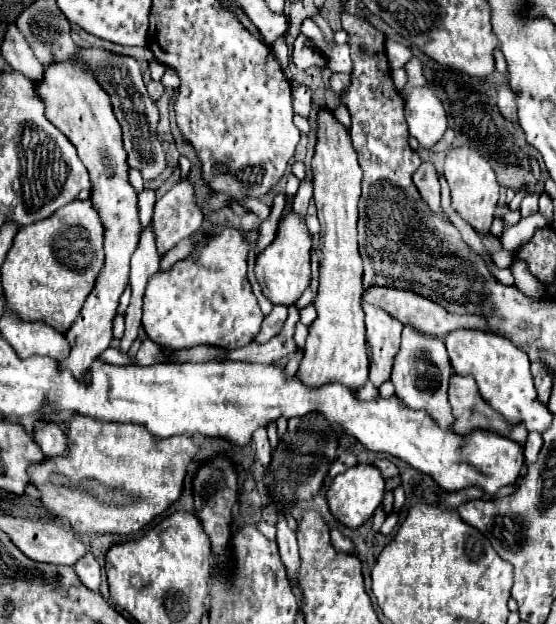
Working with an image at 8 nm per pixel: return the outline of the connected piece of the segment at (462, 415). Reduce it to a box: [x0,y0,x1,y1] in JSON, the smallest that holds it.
[449,376,527,444]

